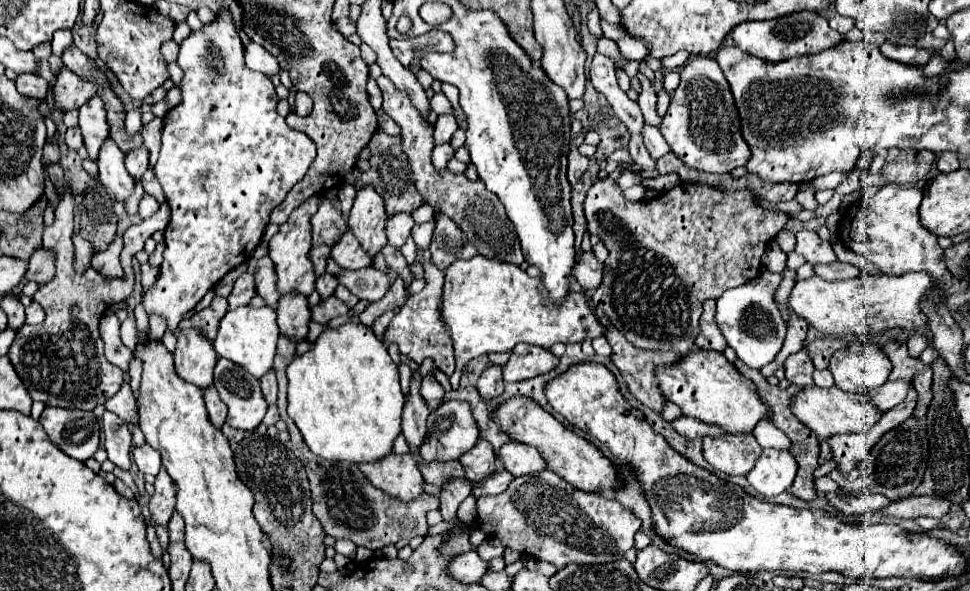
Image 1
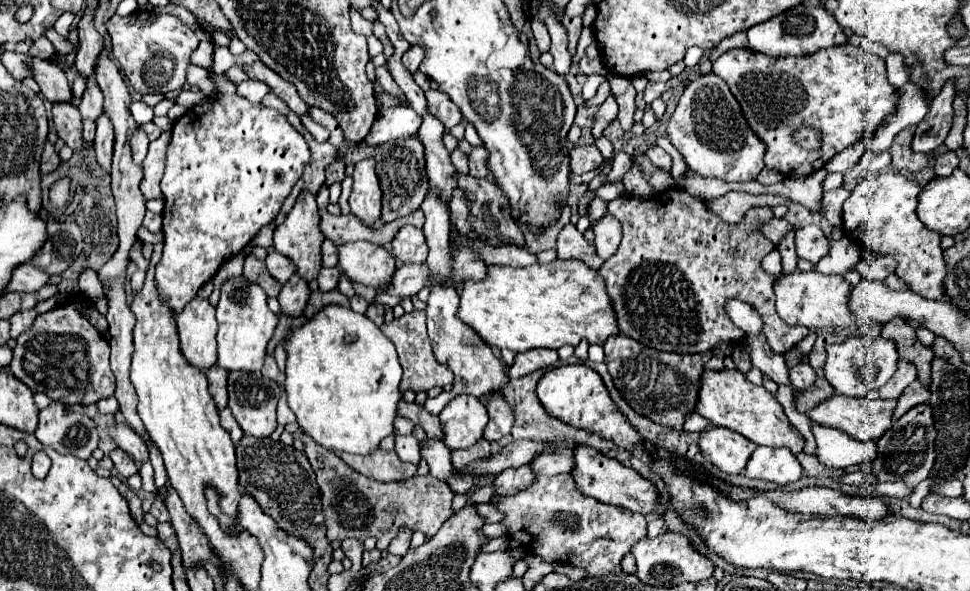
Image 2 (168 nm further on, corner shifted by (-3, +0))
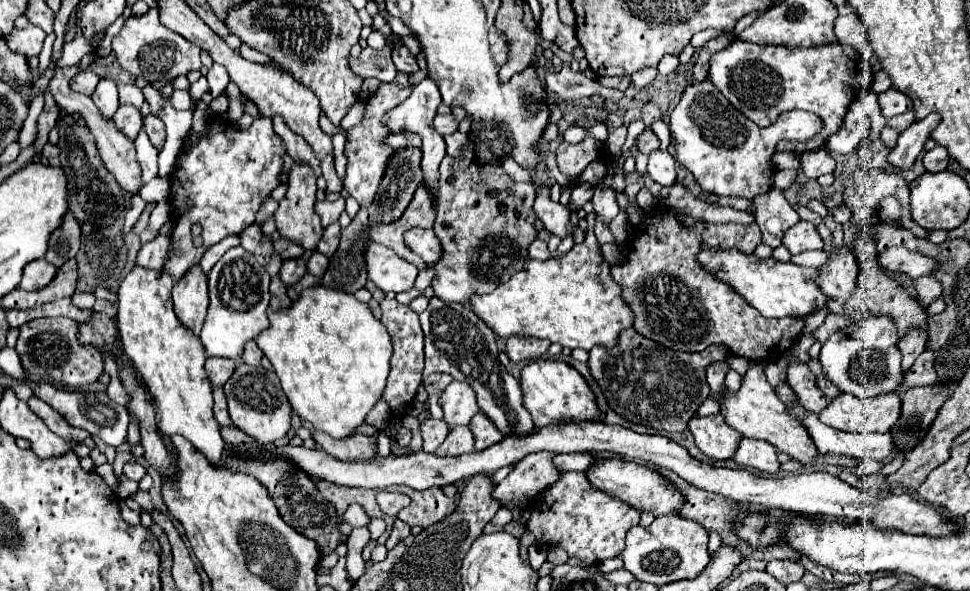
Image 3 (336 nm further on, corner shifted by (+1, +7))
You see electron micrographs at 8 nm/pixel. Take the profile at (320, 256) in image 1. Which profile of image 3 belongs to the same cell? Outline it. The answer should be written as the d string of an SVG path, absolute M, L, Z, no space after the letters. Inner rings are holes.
M336 222L336 224L330 224L324 230L324 234L322 234L316 250L322 252L324 256L332 256L336 252L336 248L338 248L338 242L340 242L340 224Z

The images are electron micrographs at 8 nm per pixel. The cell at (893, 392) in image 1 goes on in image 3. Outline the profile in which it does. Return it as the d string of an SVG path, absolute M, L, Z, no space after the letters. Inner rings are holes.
M908 328L908 332L900 338L898 348L902 352L902 370L904 372L908 372L914 360L924 352L926 342L928 342L928 330L920 330L920 328Z

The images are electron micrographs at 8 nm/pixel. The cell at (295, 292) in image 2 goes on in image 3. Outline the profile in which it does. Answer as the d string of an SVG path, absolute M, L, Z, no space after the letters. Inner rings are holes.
M294 258L294 260L286 260L280 268L280 278L286 286L296 284L302 276L306 274L306 262L304 258Z

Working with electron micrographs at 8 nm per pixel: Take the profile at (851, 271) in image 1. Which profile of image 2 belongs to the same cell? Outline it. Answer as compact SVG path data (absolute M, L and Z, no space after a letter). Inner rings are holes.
M878 257L876 261L860 259L852 269L858 271L860 275L864 275L864 277L882 281L882 279L886 279L890 273L894 273L894 259L892 259L892 257Z

